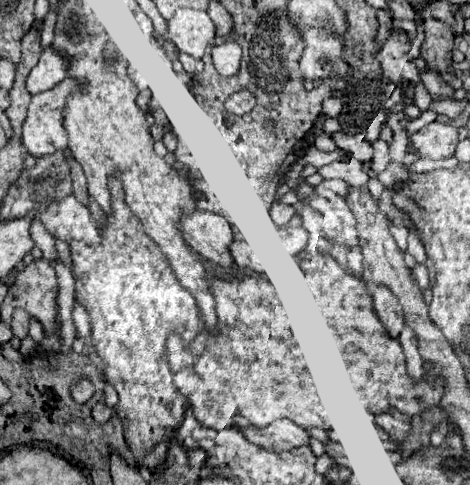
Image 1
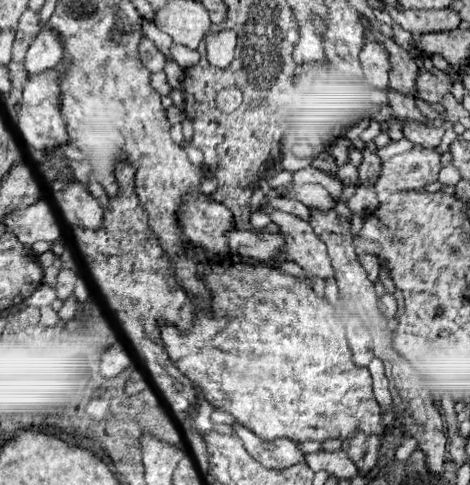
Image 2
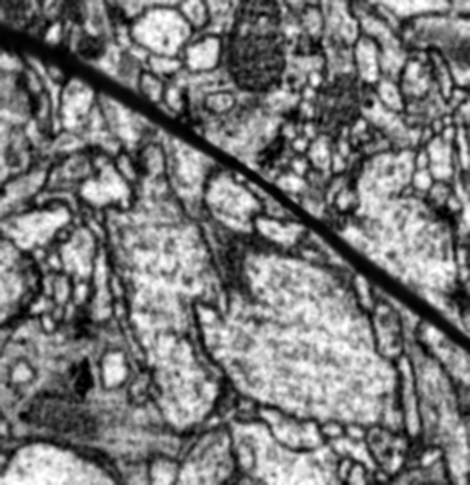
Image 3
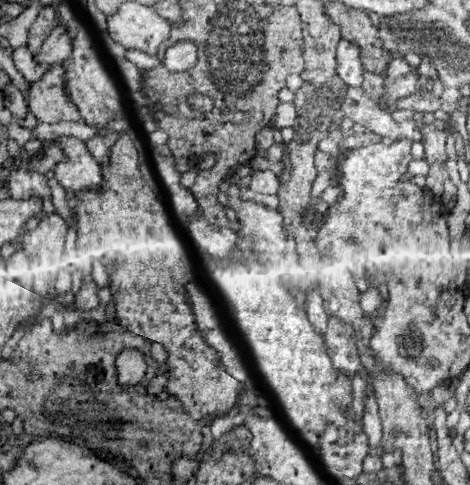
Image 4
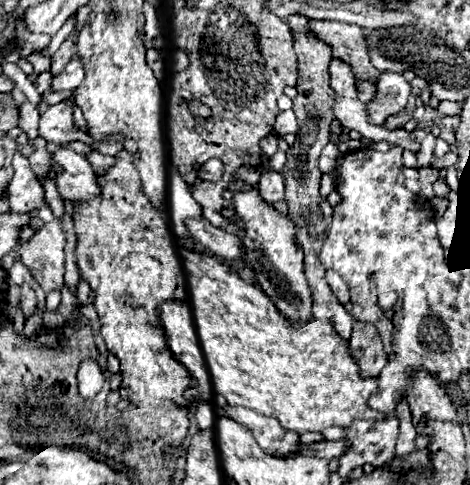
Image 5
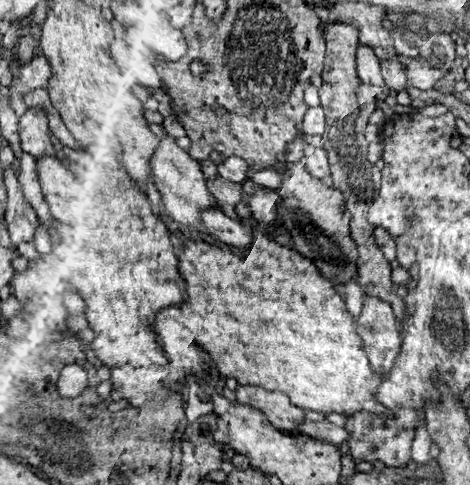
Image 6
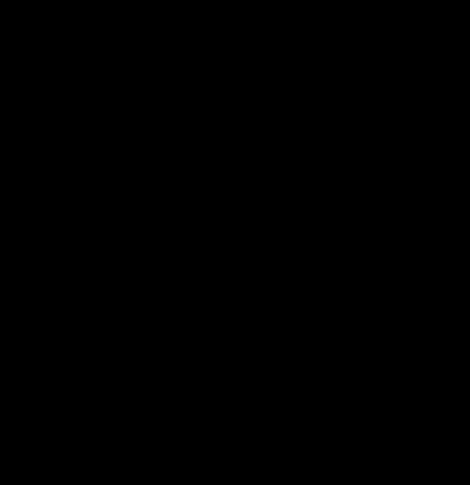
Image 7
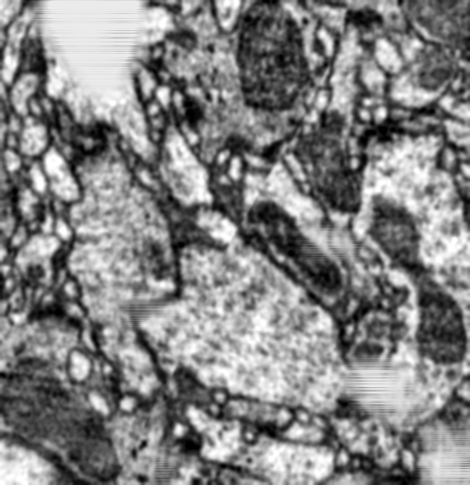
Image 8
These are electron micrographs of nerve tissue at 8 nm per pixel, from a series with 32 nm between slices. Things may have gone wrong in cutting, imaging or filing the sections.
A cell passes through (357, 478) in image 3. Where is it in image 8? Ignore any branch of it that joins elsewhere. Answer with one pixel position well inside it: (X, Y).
(412, 216)

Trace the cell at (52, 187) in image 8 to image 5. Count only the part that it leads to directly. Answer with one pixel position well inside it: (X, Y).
(76, 181)

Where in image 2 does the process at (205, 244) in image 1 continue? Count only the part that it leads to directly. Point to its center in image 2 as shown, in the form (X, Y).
(205, 222)

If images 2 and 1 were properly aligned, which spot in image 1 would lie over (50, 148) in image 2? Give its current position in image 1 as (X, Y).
(48, 157)

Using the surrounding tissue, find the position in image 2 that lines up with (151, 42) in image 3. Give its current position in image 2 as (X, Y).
(172, 30)

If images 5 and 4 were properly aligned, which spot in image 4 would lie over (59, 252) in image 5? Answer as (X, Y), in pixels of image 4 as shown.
(58, 240)

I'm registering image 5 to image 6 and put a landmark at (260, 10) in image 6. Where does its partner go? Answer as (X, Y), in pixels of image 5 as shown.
(232, 13)

